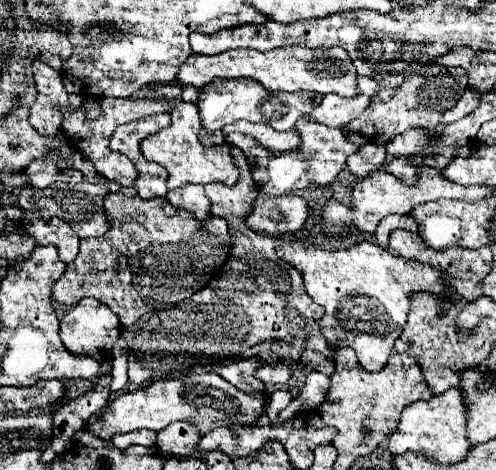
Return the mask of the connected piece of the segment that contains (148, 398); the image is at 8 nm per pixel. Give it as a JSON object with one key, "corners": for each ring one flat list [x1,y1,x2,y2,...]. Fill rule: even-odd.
{"corners":[[201,373,201,375,187,375,179,379,155,381,149,387,125,393,105,405,105,409,89,419,89,431,95,437,111,439,121,433,137,431,137,429,151,429,161,431,169,423,175,421,189,421,197,427,201,435,213,431,215,427,229,427,229,425,243,425,251,427,257,425,259,413,263,413,267,397,265,393,243,393,217,373]]}

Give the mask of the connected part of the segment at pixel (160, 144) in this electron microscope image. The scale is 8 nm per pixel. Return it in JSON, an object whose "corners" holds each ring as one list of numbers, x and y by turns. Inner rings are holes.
{"corners":[[179,101,175,103,173,109,173,123,143,139,141,151,145,155,147,161,155,161,159,165,163,165,169,173,167,179,167,187,169,189,177,189,189,183,225,183,225,185,235,185,239,179,239,169,235,165,235,159,231,155,231,145,223,143,223,145,215,145,215,147,203,147,199,143,199,129,201,129,201,119,199,119,199,111,193,103,185,103]]}

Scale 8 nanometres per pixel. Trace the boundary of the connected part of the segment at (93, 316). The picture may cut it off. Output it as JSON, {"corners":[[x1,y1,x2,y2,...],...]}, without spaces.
{"corners":[[83,299,79,301,61,321,61,331,59,331,65,347,73,353,73,355,89,355,95,357,99,363,109,361,113,345,117,341,117,337,121,335,121,321,119,317,101,301,95,299]]}

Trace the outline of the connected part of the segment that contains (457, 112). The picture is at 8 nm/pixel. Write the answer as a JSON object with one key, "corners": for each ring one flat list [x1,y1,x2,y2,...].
{"corners":[[467,89,465,93,463,93,463,97,457,101,457,105,455,107,451,107,449,111,445,111,443,115,441,115,441,125,449,125,449,123,453,123,453,121,457,121,457,119,461,119,461,117,465,117,465,115,469,115,477,105,479,105,479,93,475,93,473,89]]}

